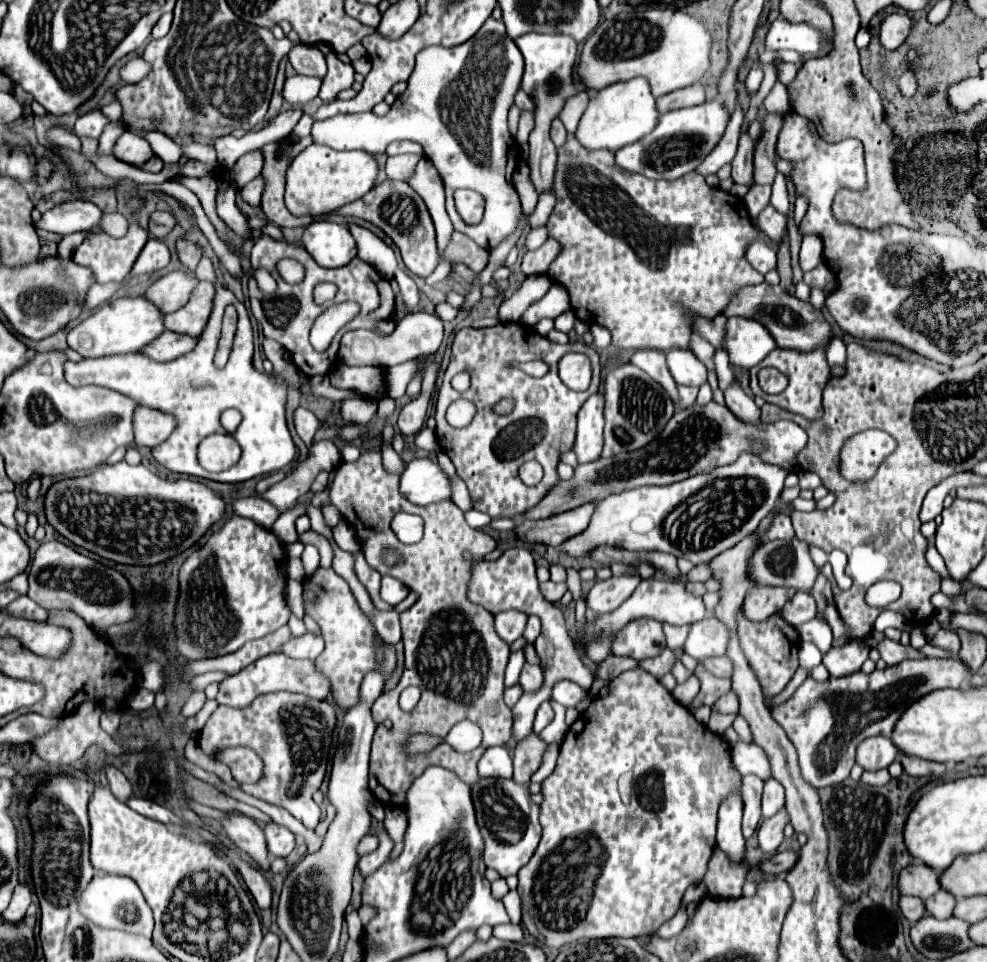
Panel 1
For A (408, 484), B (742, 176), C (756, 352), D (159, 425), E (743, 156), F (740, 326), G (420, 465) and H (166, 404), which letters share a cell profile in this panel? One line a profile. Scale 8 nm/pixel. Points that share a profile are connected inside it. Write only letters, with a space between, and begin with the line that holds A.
A G
B E
C F
D
H

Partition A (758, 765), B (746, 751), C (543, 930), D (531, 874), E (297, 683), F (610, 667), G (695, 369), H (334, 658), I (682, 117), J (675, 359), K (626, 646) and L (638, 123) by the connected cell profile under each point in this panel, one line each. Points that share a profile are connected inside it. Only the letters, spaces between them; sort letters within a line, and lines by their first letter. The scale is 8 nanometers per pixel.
A B
C D
E
F
G J
H
I
K
L

